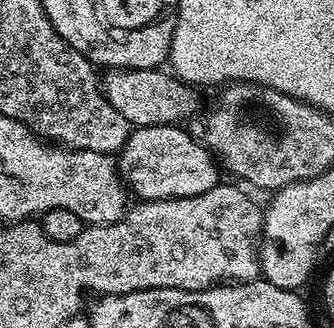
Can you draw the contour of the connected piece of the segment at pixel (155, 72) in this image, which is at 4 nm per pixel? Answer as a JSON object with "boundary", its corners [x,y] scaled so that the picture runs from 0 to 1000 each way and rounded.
{"boundary":[[[485,207],[323,210],[305,226],[302,268],[314,302],[326,302],[326,314],[338,314],[338,326],[350,326],[350,338],[362,338],[380,378],[395,387],[536,381],[569,372],[599,341],[599,274],[587,262],[536,244],[521,223],[491,216]]]}

